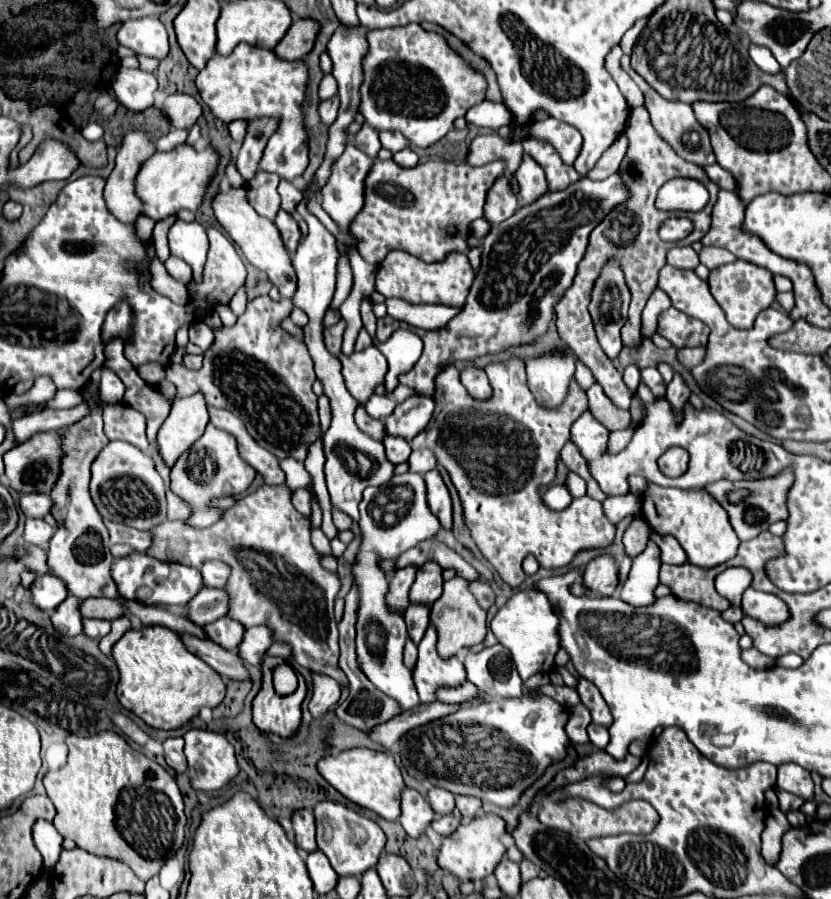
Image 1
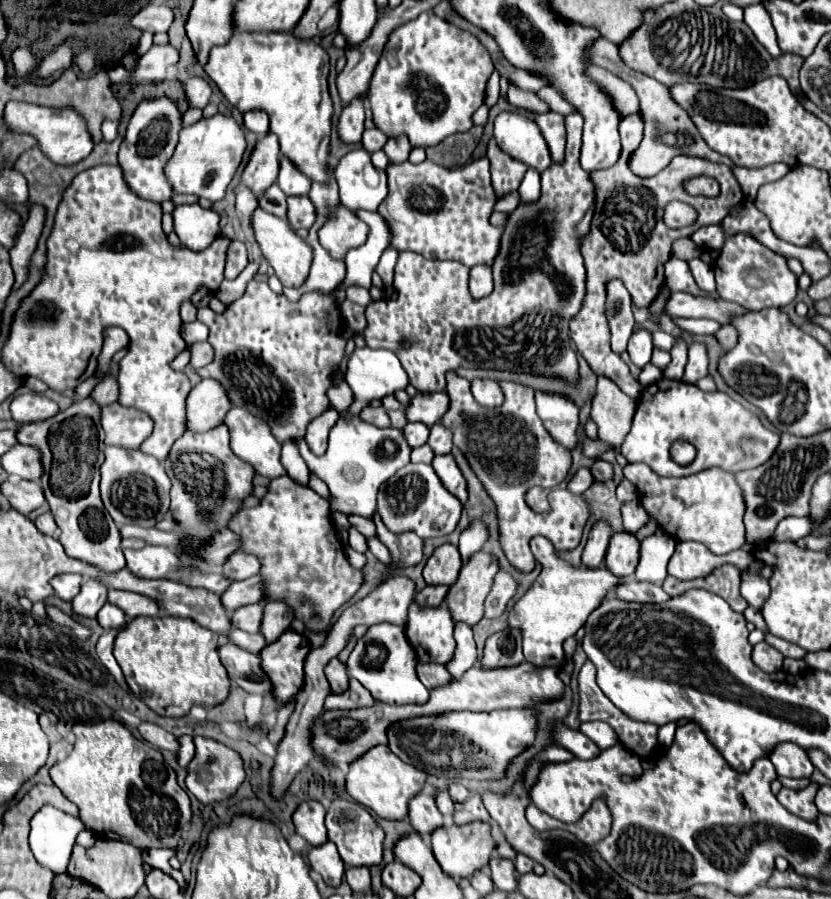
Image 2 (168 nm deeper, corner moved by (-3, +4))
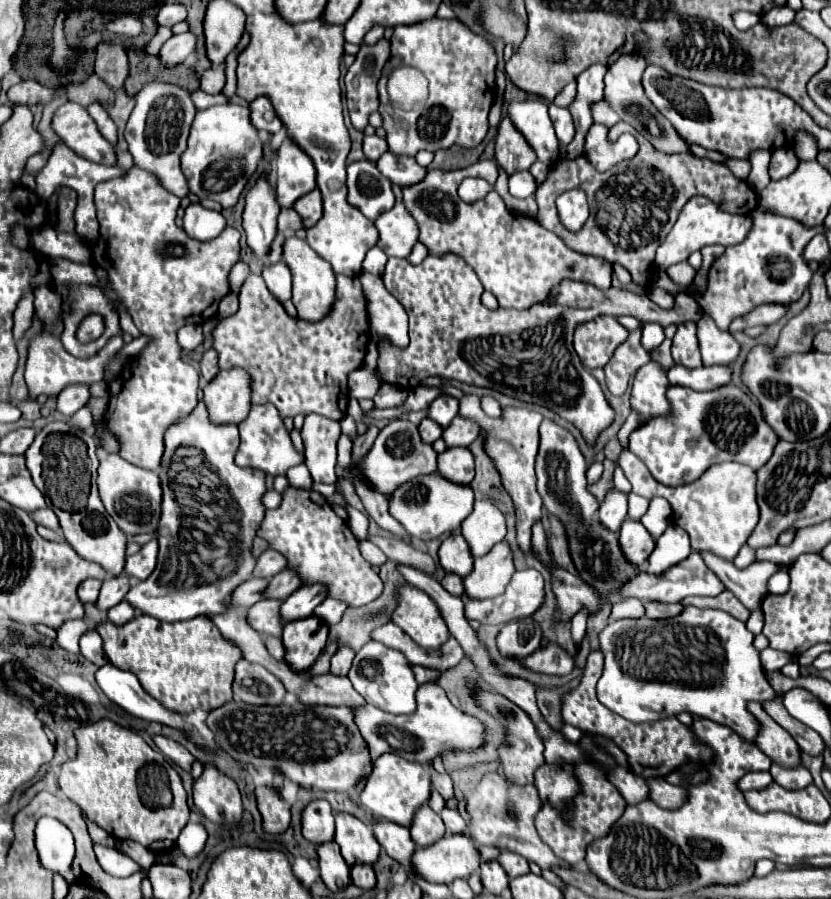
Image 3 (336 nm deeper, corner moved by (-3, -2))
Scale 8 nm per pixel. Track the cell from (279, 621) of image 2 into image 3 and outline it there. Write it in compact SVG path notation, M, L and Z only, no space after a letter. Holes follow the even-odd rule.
M321 582L317 584L305 584L295 594L285 598L283 602L283 622L291 622L297 618L307 618L313 614L313 610L327 598L327 586Z

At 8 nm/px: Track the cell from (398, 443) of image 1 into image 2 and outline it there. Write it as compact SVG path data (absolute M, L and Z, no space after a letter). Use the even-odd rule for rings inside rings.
M407 424L401 432L411 448L423 446L427 442L427 436L429 436L429 428L425 424Z

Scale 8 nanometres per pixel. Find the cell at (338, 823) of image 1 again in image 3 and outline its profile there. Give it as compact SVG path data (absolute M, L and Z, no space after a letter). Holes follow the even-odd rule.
M339 812L335 814L335 826L335 842L339 844L341 854L349 866L355 862L373 864L379 858L379 842L375 840L369 824L351 814Z

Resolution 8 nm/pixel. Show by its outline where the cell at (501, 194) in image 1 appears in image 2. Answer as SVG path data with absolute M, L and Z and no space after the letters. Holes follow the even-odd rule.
M489 140L487 158L491 162L491 182L497 198L503 198L509 192L517 190L527 172L527 166L511 160L501 148L497 148L495 140Z

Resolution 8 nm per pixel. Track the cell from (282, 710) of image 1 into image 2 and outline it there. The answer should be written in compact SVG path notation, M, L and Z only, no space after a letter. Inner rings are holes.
M293 630L283 632L275 644L269 644L261 650L261 668L269 676L273 696L281 704L293 702L303 688L303 662L307 652L307 640Z

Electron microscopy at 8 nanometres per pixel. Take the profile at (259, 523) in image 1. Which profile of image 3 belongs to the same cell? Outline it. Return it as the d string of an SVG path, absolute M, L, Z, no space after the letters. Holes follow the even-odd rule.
M287 488L283 492L283 502L277 510L267 510L263 526L259 528L261 538L265 538L273 550L279 550L285 558L287 558L287 566L295 568L299 572L299 576L303 578L305 584L311 582L325 582L329 586L329 598L337 598L347 602L349 606L363 606L373 602L381 592L383 592L383 582L379 578L379 574L371 568L371 564L361 556L359 550L359 540L355 538L355 534L351 532L351 528L347 526L347 522L343 522L331 508L331 504L327 504L327 500L317 494L315 490L297 490L297 488Z

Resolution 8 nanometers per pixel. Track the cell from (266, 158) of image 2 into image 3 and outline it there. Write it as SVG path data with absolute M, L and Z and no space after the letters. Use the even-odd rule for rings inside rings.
M265 178L247 192L247 204L243 212L243 230L247 244L255 256L267 256L271 242L277 234L279 206L275 206L275 192L269 190Z

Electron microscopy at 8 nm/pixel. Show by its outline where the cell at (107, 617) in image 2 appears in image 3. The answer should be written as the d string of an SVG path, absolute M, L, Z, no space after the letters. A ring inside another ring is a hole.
M119 602L119 606L113 606L109 612L107 612L107 616L109 616L109 620L111 622L115 622L115 624L125 624L125 622L129 622L133 616L135 616L135 610L133 610L133 606L129 604L129 602Z

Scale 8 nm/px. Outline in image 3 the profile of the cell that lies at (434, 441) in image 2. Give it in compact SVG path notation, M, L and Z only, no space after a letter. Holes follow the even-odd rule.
M457 416L455 422L451 422L451 426L445 428L443 432L443 440L447 442L447 446L469 446L471 442L475 442L481 434L481 426L475 420Z

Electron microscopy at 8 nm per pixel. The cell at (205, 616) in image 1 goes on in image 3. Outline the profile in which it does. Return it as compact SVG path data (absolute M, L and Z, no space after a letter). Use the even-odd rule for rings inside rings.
M287 568L287 570L283 570L271 578L271 584L267 586L267 598L283 598L285 600L299 586L301 586L299 574L295 574L295 570Z

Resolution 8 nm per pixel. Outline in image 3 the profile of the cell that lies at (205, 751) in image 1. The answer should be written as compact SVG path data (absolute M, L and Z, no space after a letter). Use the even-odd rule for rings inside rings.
M207 764L201 778L195 780L193 802L203 810L205 818L215 824L241 822L243 804L239 788L213 764Z

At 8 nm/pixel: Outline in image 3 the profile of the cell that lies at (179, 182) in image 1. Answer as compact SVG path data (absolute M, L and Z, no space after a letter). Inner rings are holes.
M239 104L211 106L207 110L197 112L189 134L189 146L181 158L181 166L187 174L189 190L201 200L217 200L223 208L235 206L249 178L257 170L263 142L259 130L255 130L255 126L251 124L249 114L249 106Z

